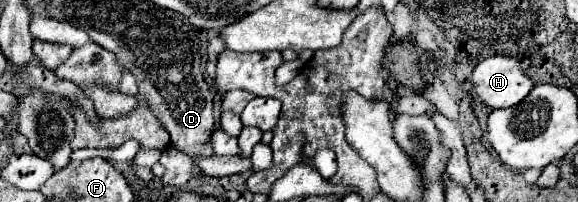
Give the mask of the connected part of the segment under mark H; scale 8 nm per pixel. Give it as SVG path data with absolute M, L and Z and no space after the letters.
M505 55L481 61L471 73L471 83L475 95L491 109L521 103L535 85L533 79L525 75L519 61Z

